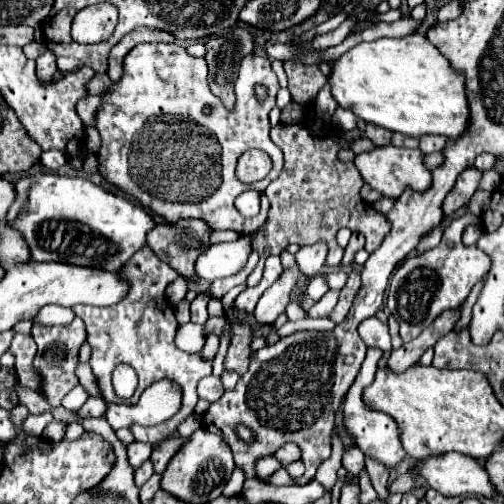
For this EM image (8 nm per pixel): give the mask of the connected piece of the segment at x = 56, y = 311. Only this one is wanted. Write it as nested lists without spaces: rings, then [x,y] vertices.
[[[49,304],[41,308],[33,318],[33,324],[45,324],[45,326],[67,326],[73,320],[73,310],[55,304]]]

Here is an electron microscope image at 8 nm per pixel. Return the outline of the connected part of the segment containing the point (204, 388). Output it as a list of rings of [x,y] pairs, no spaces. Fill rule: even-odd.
[[[207,376],[197,386],[199,398],[203,398],[207,402],[217,402],[223,396],[223,392],[225,392],[223,390],[223,384],[221,384],[221,380],[217,376]]]

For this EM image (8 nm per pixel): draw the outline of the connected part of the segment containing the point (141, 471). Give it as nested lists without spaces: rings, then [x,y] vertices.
[[[147,460],[141,468],[135,470],[135,486],[141,488],[151,478],[151,474],[153,474],[153,464],[151,464],[151,460]]]

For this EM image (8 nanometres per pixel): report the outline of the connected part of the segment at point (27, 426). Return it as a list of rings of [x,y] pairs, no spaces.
[[[41,414],[41,416],[33,416],[33,418],[27,418],[25,424],[23,424],[23,430],[33,434],[33,436],[41,436],[43,434],[43,428],[51,422],[53,418],[49,414]]]

